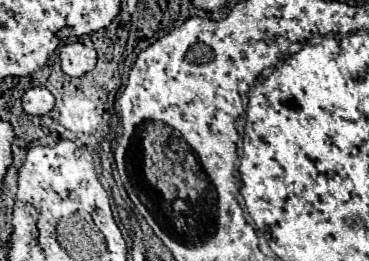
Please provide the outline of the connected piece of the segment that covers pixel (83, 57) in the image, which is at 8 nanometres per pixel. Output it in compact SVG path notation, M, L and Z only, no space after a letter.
M82 42L66 44L60 48L60 66L68 76L84 76L96 66L96 50Z

